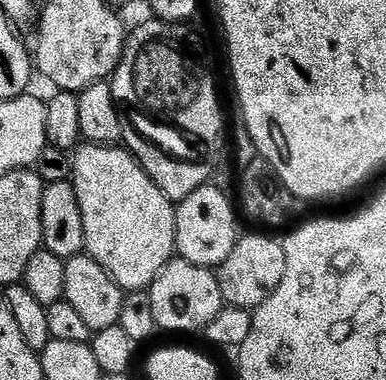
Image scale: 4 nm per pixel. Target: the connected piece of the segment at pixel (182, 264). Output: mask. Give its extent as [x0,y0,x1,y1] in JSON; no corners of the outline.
[150,257,225,333]

